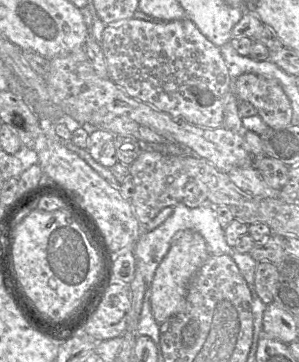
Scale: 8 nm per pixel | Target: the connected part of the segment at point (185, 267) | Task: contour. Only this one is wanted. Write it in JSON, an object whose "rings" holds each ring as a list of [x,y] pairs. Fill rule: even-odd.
{"rings":[[[186,229],[174,235],[170,249],[157,267],[151,284],[151,309],[158,324],[184,310],[188,285],[209,256],[206,241],[198,232]]]}

